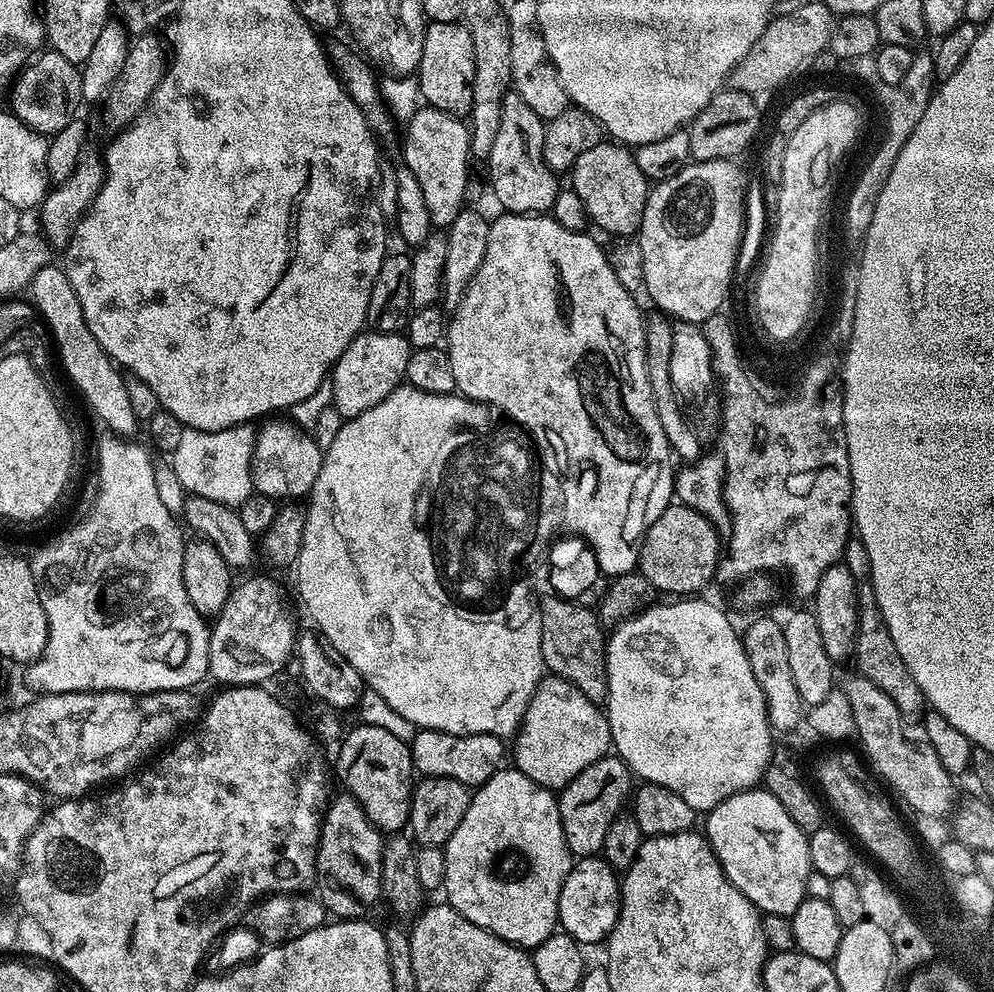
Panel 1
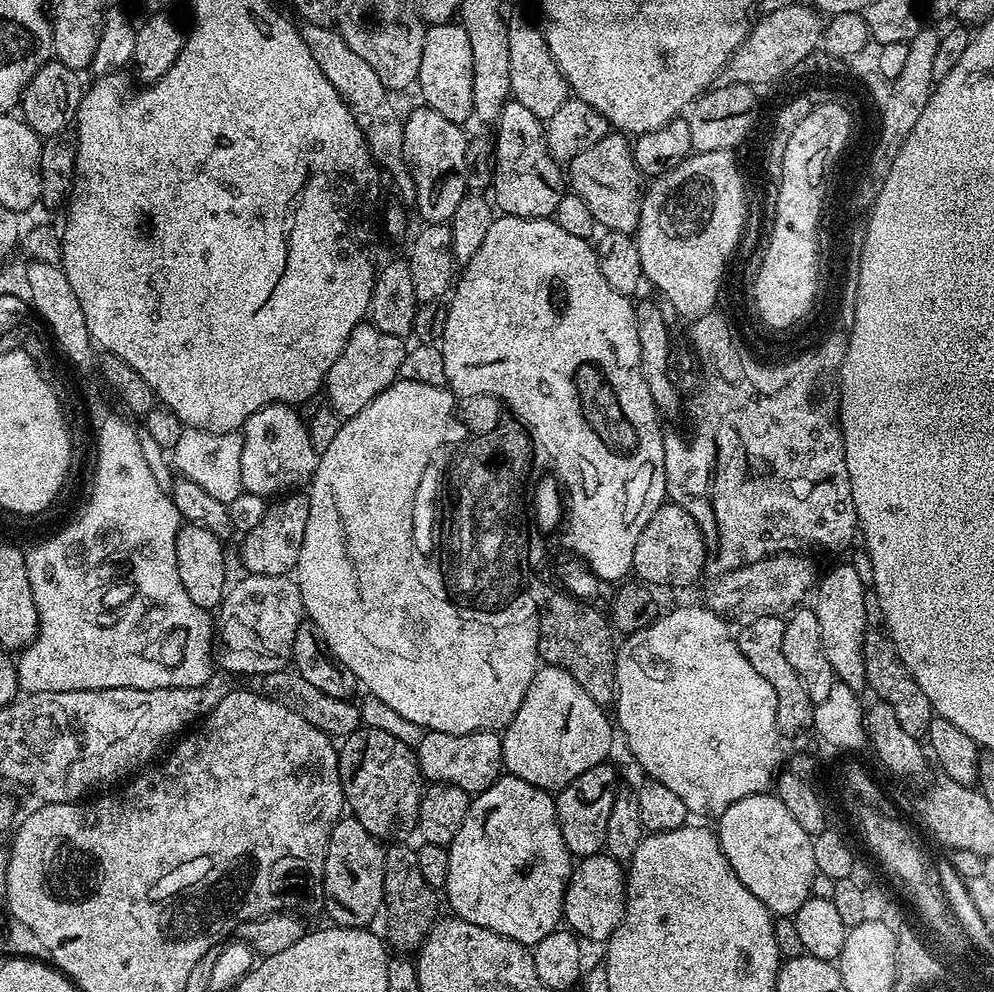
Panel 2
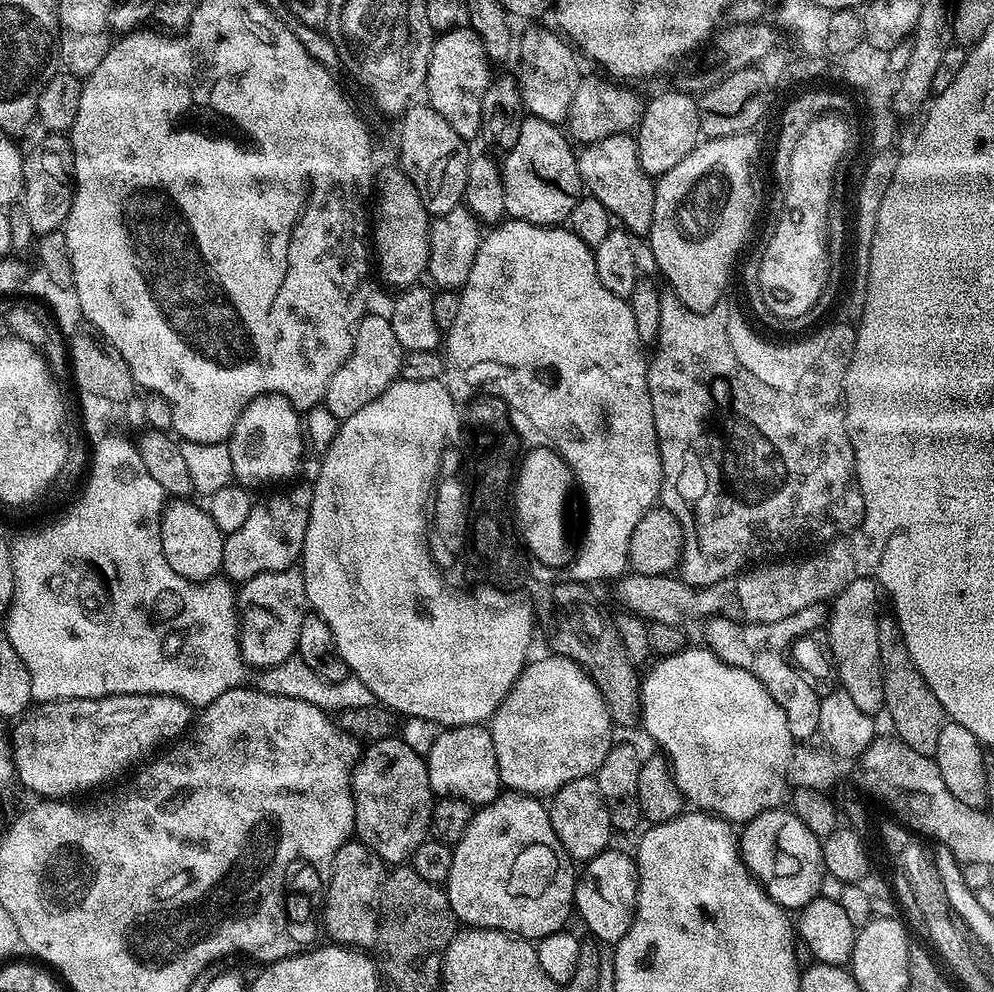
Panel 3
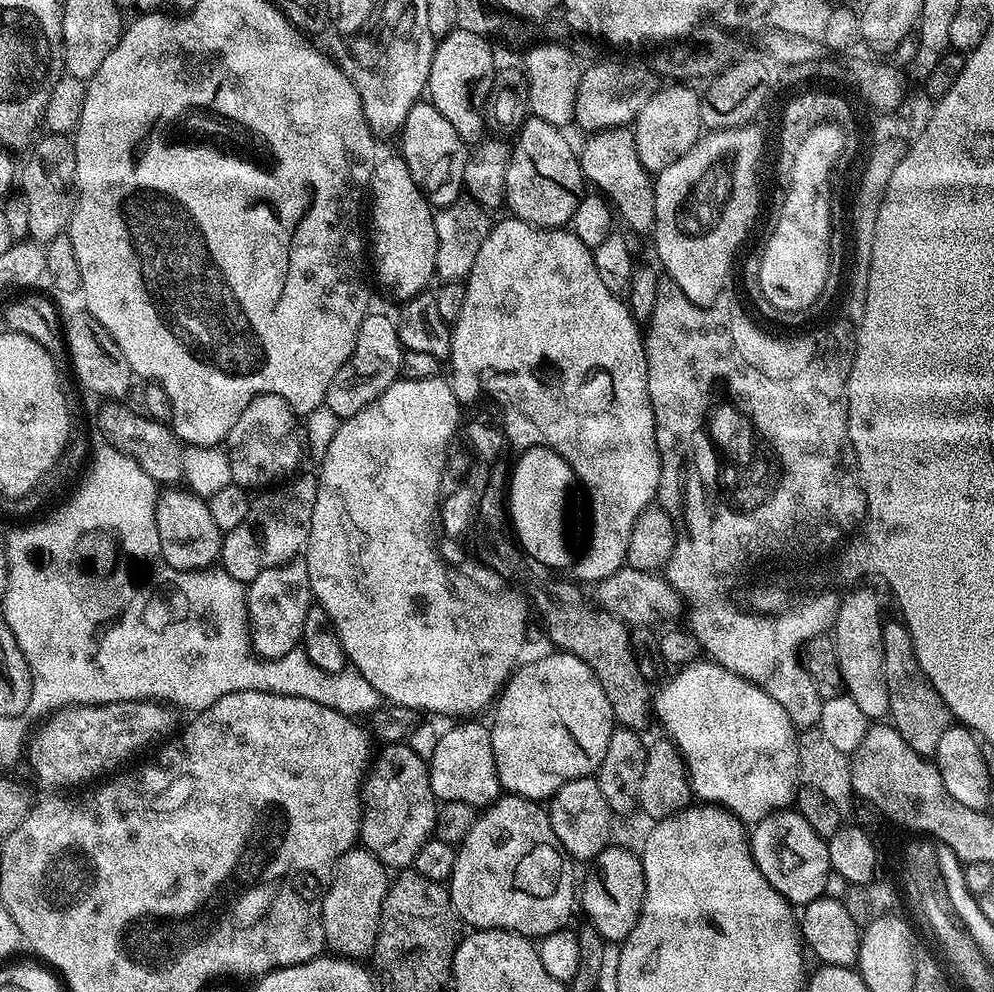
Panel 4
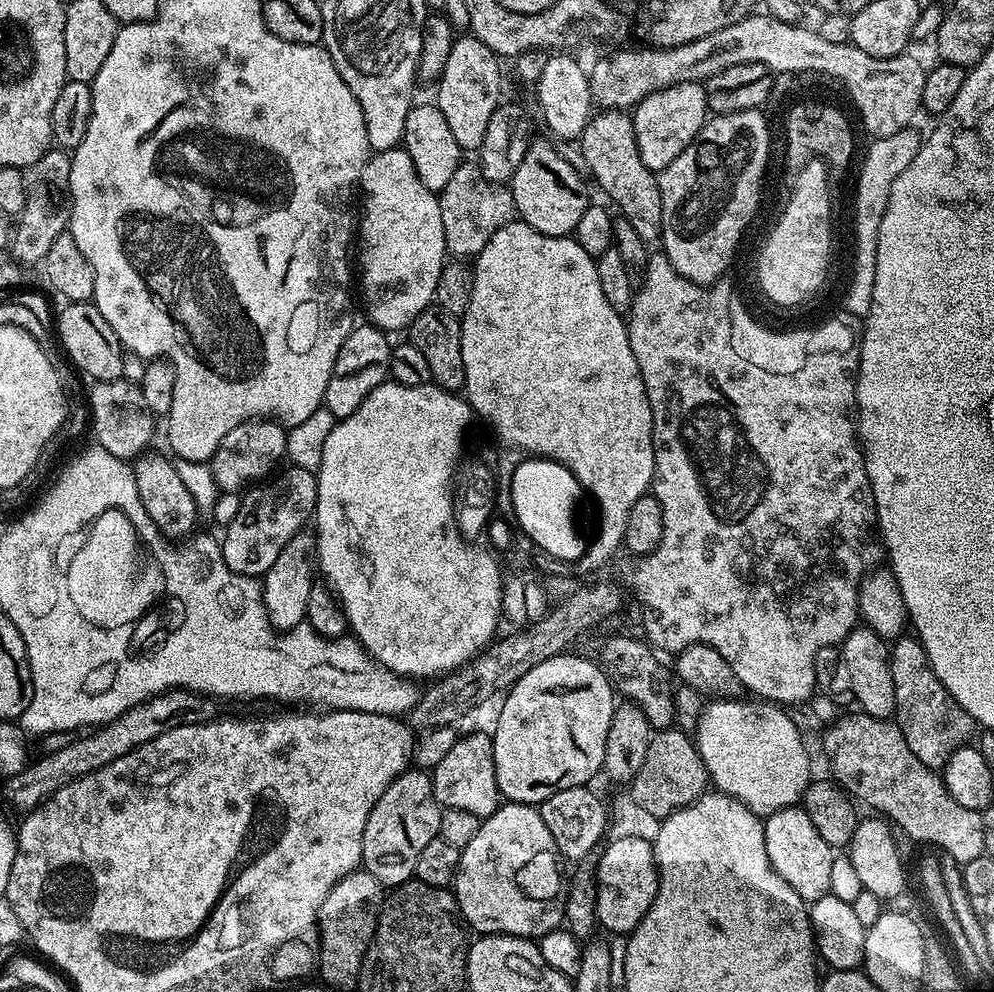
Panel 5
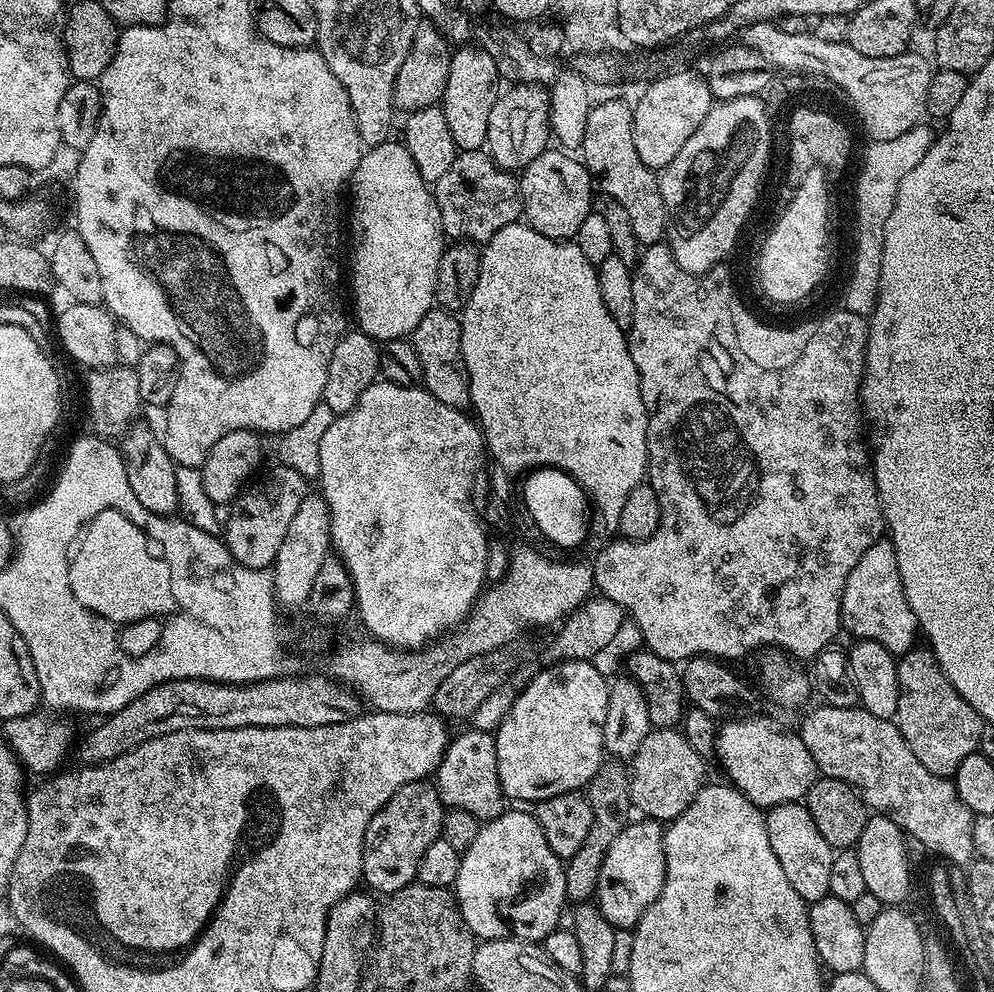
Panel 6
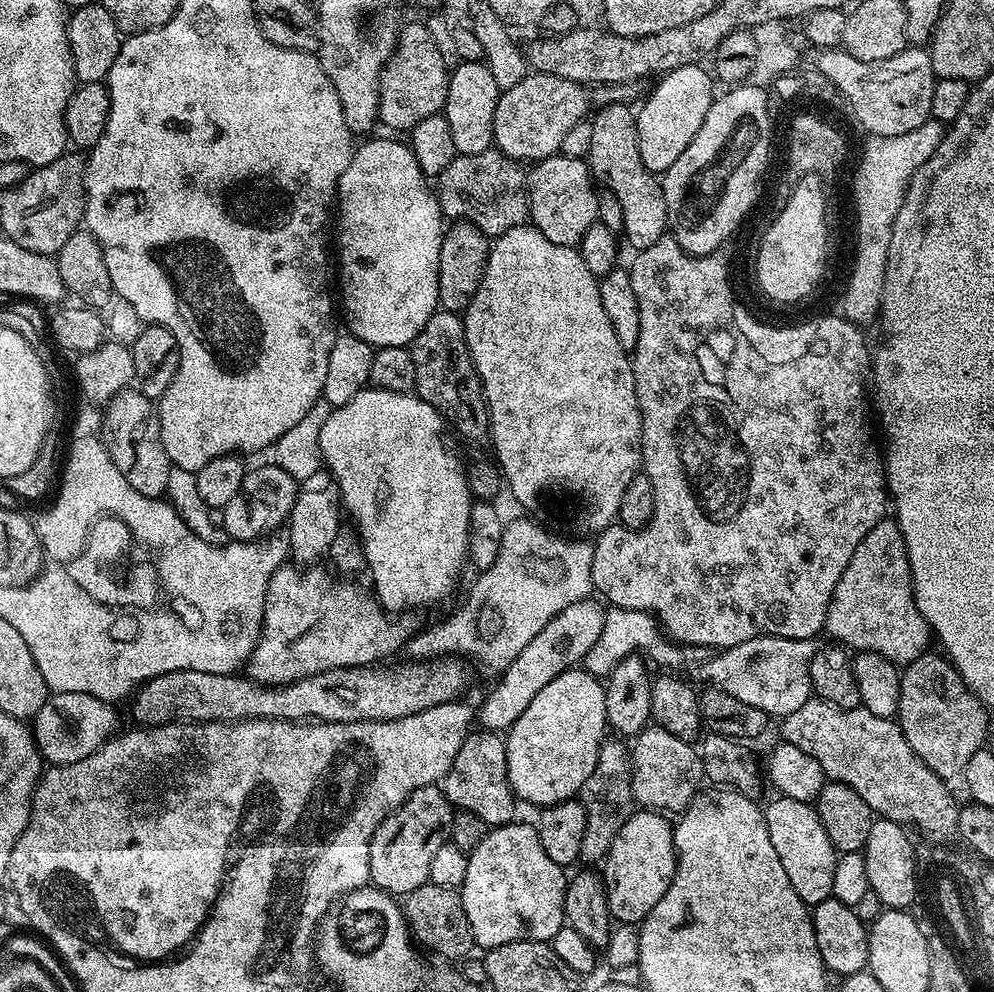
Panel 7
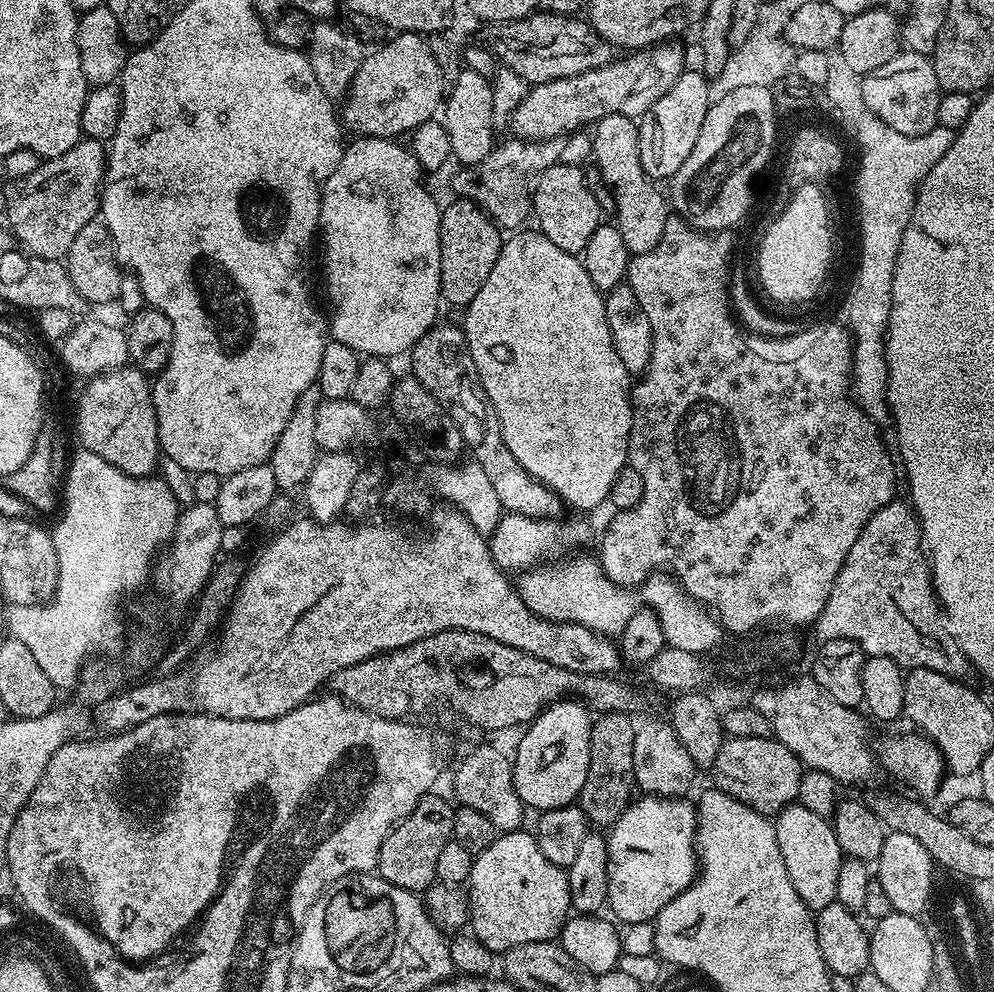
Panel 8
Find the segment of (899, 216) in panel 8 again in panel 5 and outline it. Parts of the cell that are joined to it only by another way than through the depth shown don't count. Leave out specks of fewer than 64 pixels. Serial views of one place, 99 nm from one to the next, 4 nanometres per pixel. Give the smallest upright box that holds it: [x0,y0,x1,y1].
[848,127,922,312]

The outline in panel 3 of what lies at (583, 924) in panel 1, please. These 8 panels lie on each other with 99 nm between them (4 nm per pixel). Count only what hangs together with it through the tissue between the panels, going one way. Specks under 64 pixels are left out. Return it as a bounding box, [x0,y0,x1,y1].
[574,850,636,946]

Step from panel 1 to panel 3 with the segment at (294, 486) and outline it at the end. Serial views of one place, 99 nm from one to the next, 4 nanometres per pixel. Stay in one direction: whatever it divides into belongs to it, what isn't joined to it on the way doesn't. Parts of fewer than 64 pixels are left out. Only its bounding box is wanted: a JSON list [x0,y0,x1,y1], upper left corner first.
[227,392,306,490]

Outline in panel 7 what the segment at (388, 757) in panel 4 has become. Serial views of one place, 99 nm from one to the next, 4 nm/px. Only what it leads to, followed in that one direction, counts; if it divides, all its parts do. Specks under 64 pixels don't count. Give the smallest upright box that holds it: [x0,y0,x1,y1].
[369,784,453,898]

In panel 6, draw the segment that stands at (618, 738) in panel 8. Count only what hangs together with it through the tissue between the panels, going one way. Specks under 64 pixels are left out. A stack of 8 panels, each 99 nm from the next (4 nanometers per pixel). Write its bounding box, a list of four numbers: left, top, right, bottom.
[564,762,634,905]

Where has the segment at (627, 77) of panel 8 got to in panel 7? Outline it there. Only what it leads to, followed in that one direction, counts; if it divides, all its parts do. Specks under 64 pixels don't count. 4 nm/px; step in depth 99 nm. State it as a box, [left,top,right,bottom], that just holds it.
[492,71,636,162]

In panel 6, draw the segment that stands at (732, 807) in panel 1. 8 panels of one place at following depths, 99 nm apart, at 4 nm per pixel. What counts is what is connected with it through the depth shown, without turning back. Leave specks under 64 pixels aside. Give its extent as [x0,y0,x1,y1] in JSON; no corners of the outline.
[767,803,834,902]

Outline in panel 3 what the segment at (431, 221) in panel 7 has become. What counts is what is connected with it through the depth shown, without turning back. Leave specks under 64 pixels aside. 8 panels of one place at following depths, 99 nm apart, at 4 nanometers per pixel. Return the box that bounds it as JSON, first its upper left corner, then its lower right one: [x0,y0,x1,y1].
[370,167,430,286]

